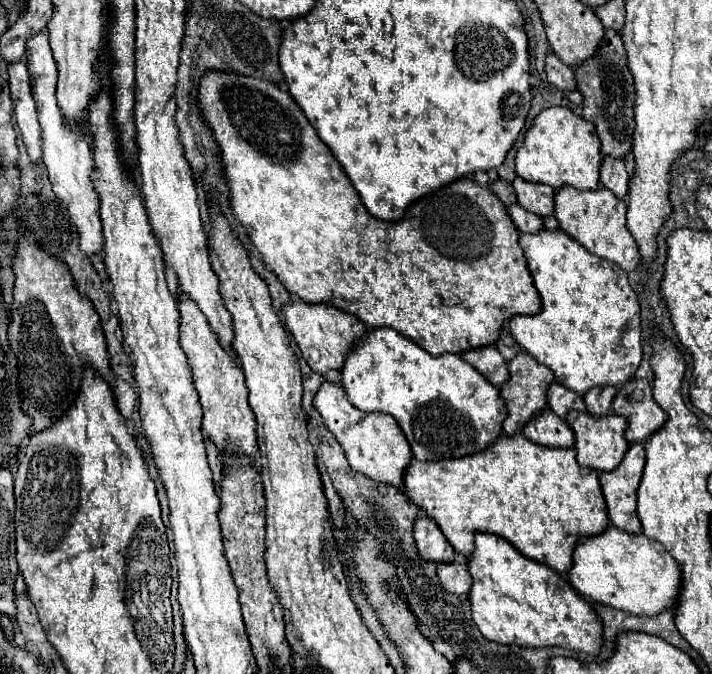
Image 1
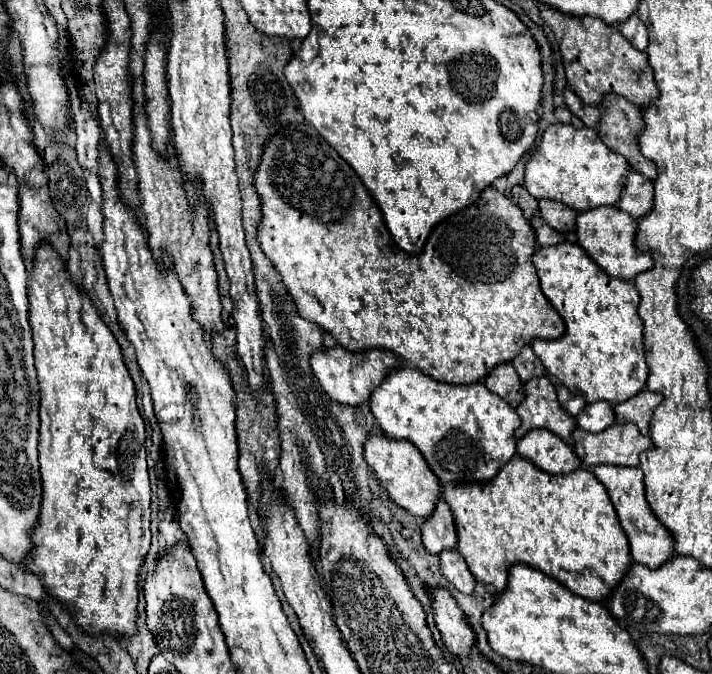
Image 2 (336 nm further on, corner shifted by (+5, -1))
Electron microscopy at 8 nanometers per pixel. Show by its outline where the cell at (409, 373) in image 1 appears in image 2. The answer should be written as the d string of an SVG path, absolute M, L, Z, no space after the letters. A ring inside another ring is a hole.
M395 368L385 380L383 386L379 386L371 400L371 412L379 424L379 428L385 432L387 438L393 440L409 440L415 444L421 454L425 456L429 468L435 472L435 476L441 482L459 482L459 484L475 484L475 482L489 482L501 466L505 466L515 456L515 436L513 432L519 426L517 412L501 400L497 394L489 392L483 382L469 384L469 386L455 386L437 382L417 368Z

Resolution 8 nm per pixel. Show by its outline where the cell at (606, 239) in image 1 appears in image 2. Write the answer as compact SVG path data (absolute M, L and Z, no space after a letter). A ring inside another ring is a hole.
M599 206L577 216L577 242L579 246L609 274L623 280L633 280L637 274L653 268L653 258L649 252L641 252L635 246L637 220L615 206Z

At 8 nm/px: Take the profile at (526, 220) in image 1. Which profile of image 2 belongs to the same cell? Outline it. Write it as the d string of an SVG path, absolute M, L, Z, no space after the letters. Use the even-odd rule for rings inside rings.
M541 216L531 218L531 226L535 228L535 234L537 234L537 246L555 246L563 242L563 234L553 230Z

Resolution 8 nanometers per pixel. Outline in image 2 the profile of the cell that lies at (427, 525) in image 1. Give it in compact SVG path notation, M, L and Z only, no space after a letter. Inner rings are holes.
M443 498L437 500L435 514L423 524L423 546L431 554L439 554L445 548L457 546L455 518L449 504Z

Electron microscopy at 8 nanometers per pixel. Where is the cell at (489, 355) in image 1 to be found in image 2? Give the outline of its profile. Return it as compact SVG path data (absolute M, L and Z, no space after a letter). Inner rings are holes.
M509 362L495 366L495 370L487 374L485 386L487 386L493 394L497 394L497 396L501 396L505 402L509 402L513 408L517 408L517 406L523 402L523 398L525 398L523 384L521 384L521 380L519 380L513 364L509 364Z

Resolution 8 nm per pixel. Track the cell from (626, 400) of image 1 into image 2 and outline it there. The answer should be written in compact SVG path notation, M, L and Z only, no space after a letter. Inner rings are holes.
M641 390L641 394L637 394L635 398L621 402L615 406L615 418L617 422L635 422L639 426L639 432L643 436L647 436L649 432L649 420L653 416L653 410L661 404L661 394L649 392L649 390Z

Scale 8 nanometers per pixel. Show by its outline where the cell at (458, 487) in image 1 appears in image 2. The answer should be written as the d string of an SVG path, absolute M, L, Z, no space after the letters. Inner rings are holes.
M515 456L493 480L471 486L443 484L443 494L455 514L459 534L457 550L475 578L487 586L493 586L497 592L505 590L509 568L515 564L525 564L559 580L575 594L581 594L593 602L605 602L633 564L629 540L619 526L619 518L605 486L589 470L577 468L573 474L553 476L537 470L529 460Z

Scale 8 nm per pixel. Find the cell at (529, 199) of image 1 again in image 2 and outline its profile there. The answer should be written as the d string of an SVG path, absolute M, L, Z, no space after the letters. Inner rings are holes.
M541 200L539 210L543 220L553 226L557 232L575 232L577 212L557 200Z

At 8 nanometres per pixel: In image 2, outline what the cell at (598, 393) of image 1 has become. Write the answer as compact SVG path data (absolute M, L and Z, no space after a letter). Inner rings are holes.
M609 402L587 404L585 410L581 410L581 414L577 414L575 420L577 420L579 428L583 428L587 432L601 432L615 422L613 406Z

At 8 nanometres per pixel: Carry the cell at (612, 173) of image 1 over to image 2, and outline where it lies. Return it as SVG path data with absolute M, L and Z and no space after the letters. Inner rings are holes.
M631 170L627 174L623 196L617 206L637 220L641 216L647 216L653 208L653 182Z

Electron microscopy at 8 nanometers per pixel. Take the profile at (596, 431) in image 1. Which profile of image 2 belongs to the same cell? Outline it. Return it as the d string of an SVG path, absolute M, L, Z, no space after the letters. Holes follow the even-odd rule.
M613 424L603 432L573 432L575 452L585 466L615 464L639 466L639 454L653 448L649 436L641 436L633 424Z

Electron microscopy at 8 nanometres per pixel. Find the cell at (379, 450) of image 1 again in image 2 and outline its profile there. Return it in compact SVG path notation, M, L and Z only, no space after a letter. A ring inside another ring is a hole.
M371 434L365 444L365 460L375 470L381 486L389 492L391 500L405 508L413 516L429 518L435 510L435 502L441 496L441 482L439 478L429 470L425 458L419 454L419 450L405 440L393 440L383 434Z

